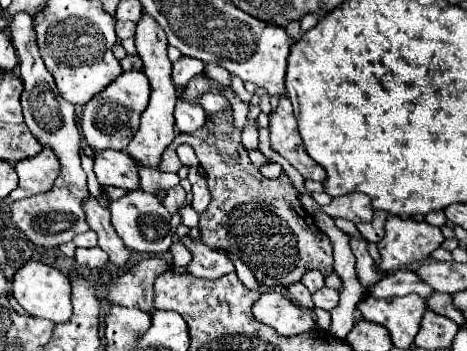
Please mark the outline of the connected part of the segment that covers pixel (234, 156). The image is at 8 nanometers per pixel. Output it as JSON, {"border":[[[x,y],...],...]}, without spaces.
{"border":[[[231,109],[220,115],[207,116],[206,125],[200,131],[192,135],[178,135],[164,151],[158,165],[160,171],[176,173],[180,169],[176,149],[181,144],[190,145],[198,155],[212,195],[208,209],[200,215],[202,243],[210,249],[236,255],[248,265],[256,279],[268,287],[290,287],[310,269],[320,269],[324,275],[330,275],[334,271],[332,243],[316,227],[314,217],[304,211],[290,177],[286,173],[276,179],[262,177],[250,163],[238,134],[240,130],[233,125]]]}

